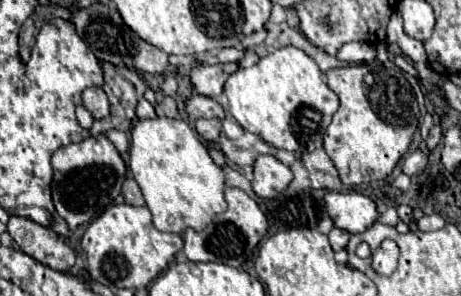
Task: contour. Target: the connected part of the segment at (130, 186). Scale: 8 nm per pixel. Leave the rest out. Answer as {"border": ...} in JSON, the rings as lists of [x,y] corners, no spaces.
{"border":[[[134,180],[124,182],[124,186],[122,186],[122,196],[124,196],[124,200],[126,200],[128,204],[144,206],[144,196],[142,196],[142,192],[140,192],[140,188],[138,188],[138,184],[136,184]]]}

